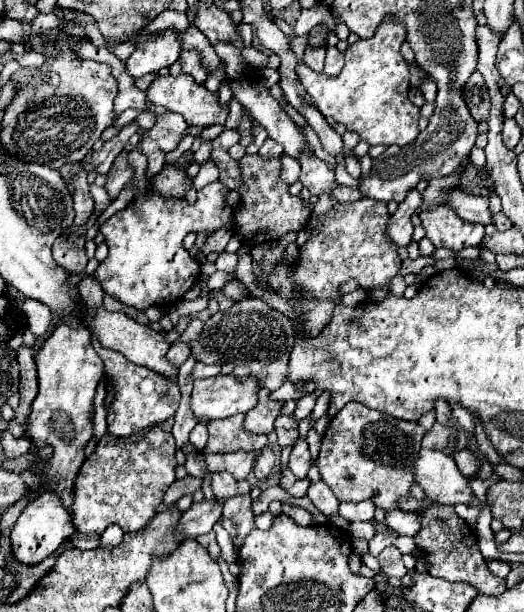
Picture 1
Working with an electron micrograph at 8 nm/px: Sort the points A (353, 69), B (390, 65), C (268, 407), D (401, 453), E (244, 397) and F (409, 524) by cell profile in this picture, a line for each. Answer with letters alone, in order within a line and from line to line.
A B
C
D
E
F

